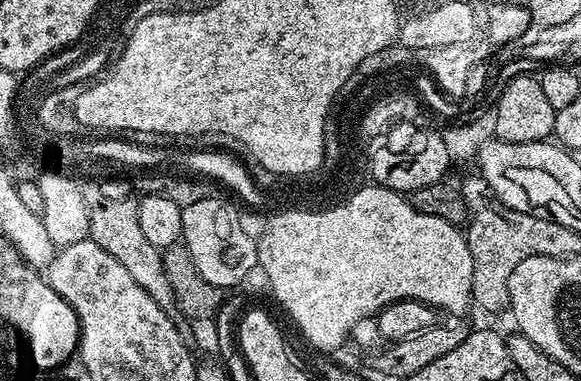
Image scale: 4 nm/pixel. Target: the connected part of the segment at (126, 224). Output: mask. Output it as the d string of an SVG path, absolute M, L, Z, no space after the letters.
M108 199L108 211L104 211L96 223L86 223L87 238L93 239L110 257L114 257L118 265L122 265L122 269L126 269L126 273L130 273L130 277L134 277L134 281L138 281L138 285L142 285L142 289L146 289L146 293L158 301L160 307L175 308L176 298L170 289L170 281L166 281L161 248L146 241L137 219L132 219L135 214L136 207L128 207L128 203L112 203L112 199Z

